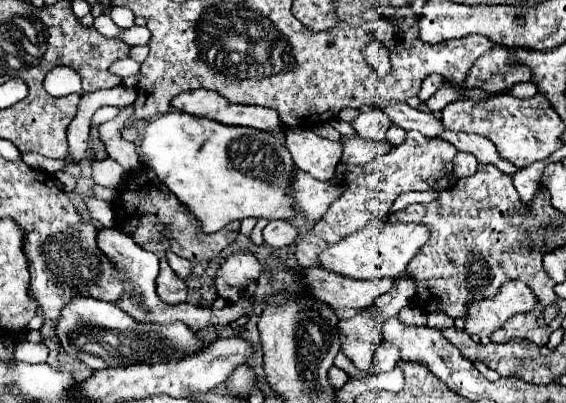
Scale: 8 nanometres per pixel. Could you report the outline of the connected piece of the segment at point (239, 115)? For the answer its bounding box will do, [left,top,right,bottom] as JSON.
[171,90,283,132]

